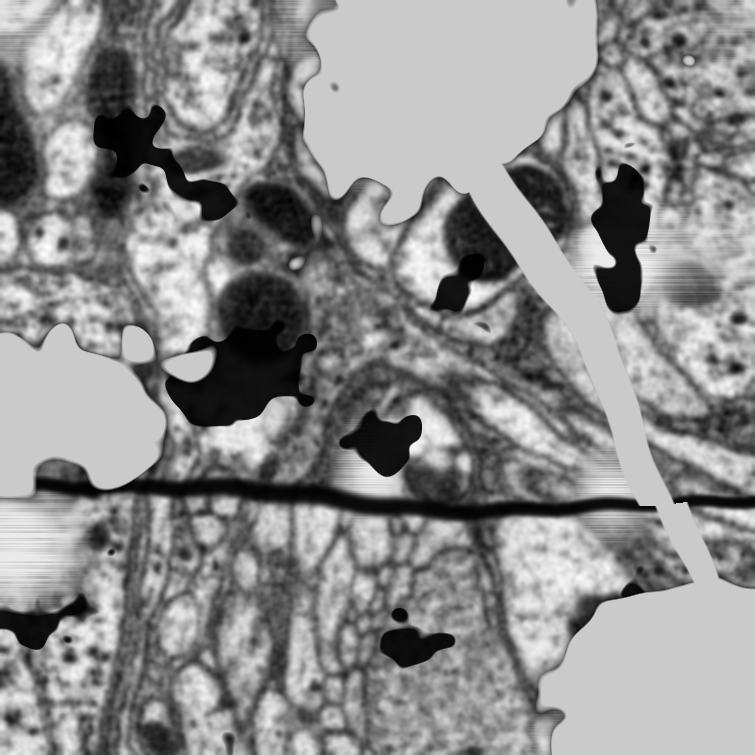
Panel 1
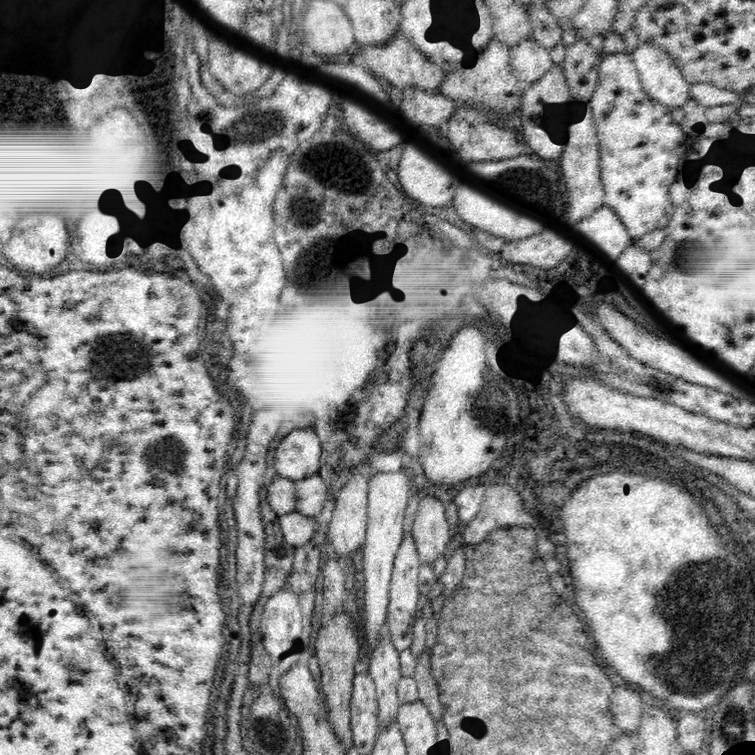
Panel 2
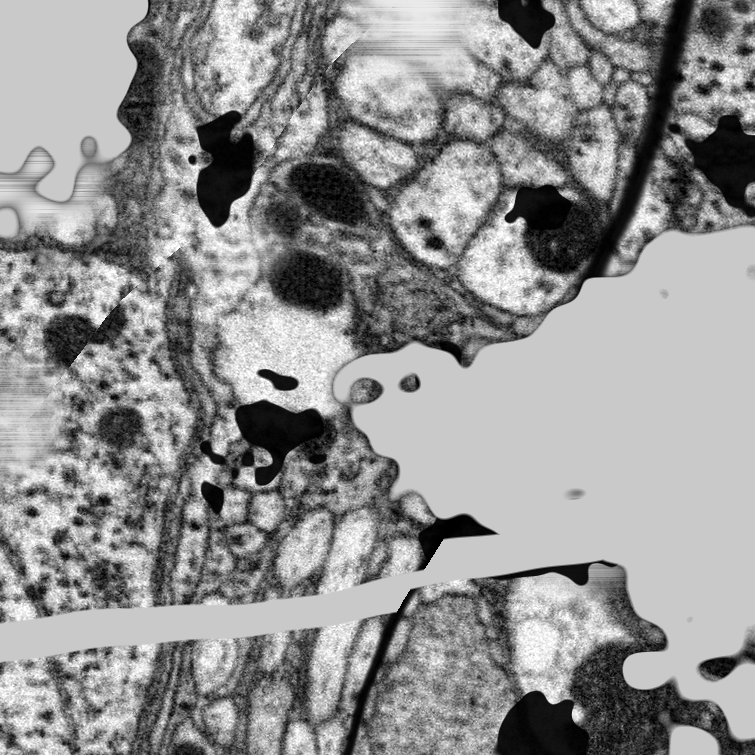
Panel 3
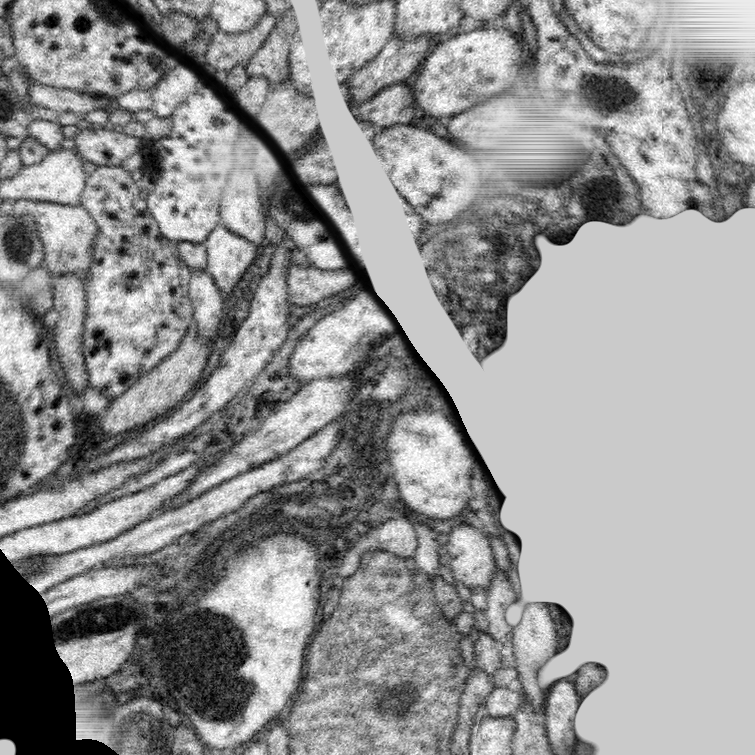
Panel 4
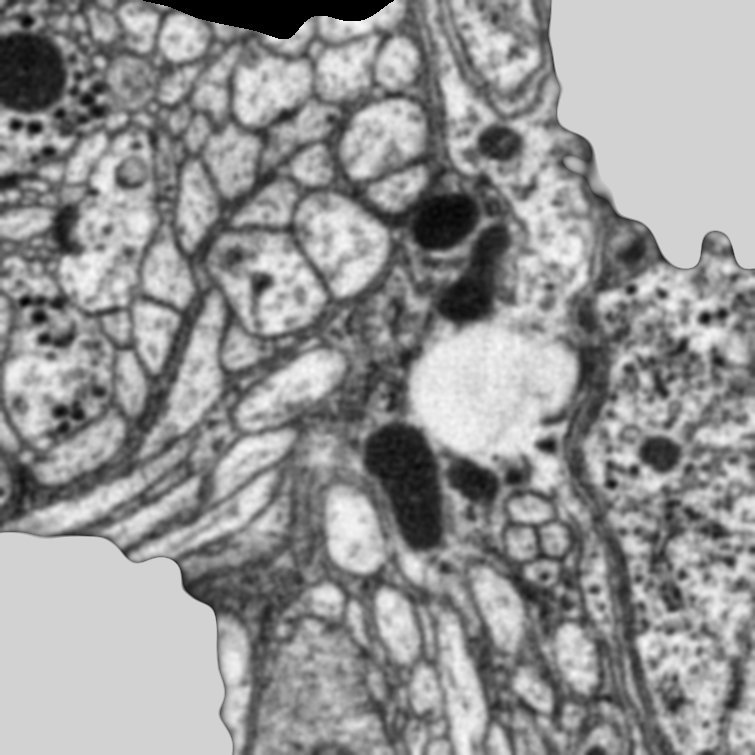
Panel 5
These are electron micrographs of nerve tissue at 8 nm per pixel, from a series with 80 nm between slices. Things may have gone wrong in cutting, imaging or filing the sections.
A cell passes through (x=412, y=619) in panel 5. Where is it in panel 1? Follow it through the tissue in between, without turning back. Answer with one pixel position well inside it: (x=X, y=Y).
(x=371, y=538)

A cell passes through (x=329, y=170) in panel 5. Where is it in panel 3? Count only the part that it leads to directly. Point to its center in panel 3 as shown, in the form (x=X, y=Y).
(x=465, y=116)

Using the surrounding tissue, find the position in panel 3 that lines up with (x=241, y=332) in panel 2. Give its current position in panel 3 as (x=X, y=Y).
(x=209, y=317)

